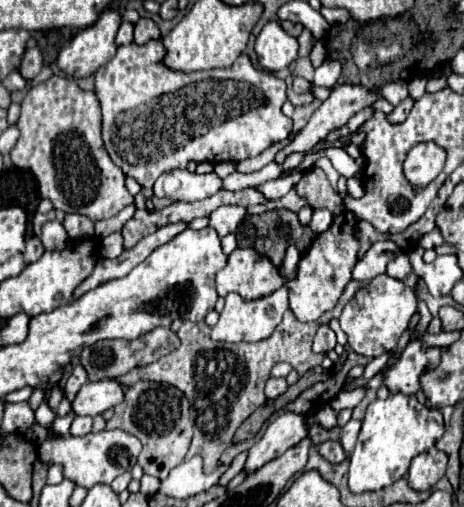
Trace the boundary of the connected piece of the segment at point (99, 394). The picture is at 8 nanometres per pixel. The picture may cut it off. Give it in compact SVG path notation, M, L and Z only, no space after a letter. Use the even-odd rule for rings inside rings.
M114 379L84 383L72 401L72 411L76 415L90 415L96 417L106 409L118 405L124 397L124 387Z

